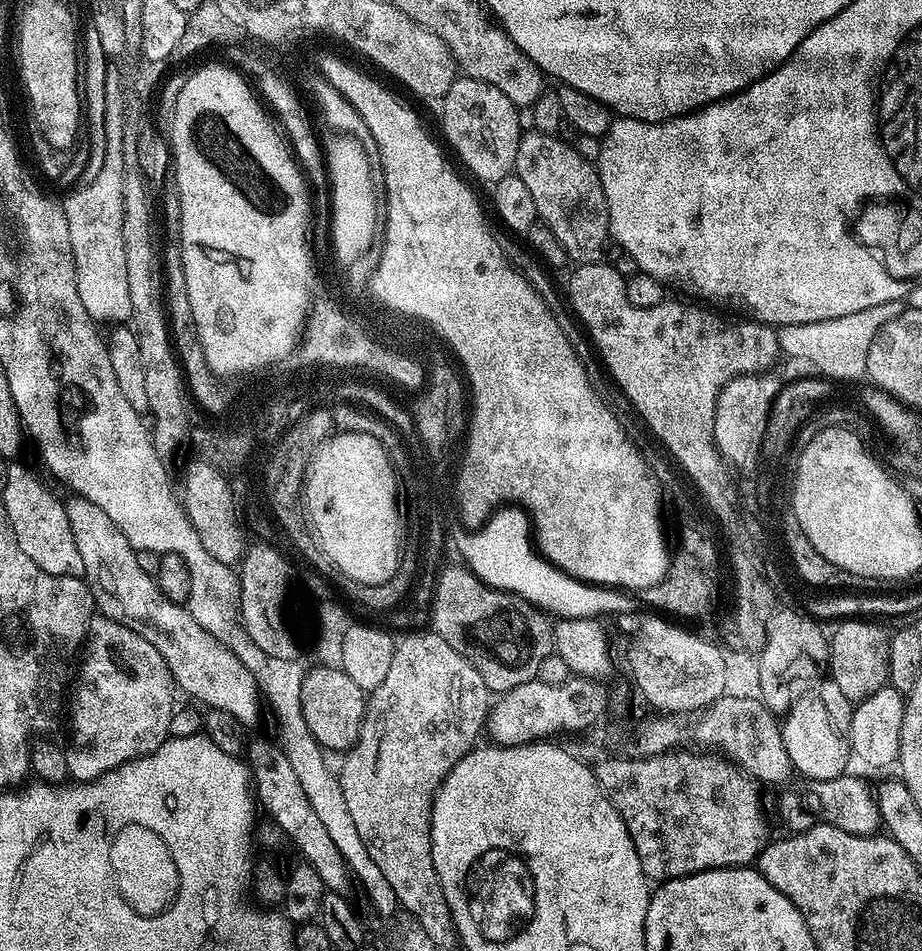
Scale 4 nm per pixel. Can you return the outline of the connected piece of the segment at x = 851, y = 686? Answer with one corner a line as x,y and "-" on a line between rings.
861,618
841,619
830,636
830,660
832,656
832,679
846,694
846,698
859,702
870,698
874,690
885,687
889,683
889,664
891,662
890,632
887,627
879,628
868,620

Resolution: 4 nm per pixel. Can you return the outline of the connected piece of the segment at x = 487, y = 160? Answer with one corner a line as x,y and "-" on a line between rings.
461,75
450,86
450,90
446,90
440,106
440,120
444,123
444,136
449,144
447,147
456,151
457,158
478,179
495,182
515,169
518,142
522,135
521,113
510,102
510,98
502,94
502,90

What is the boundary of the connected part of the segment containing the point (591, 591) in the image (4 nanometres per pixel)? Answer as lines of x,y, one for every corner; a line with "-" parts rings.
501,506
488,517
485,524
461,533
456,540
456,548
469,572
474,573
483,584
499,588
502,592
511,592
513,596
521,596
553,617
605,618
633,611
634,604
627,591
577,580
544,559
534,547
534,533
528,514
519,506

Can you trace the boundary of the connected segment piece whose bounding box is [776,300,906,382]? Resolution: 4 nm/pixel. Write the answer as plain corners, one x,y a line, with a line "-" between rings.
895,300
882,302
882,306
858,310
858,314
846,314
846,318
830,318
809,324
782,324
776,328
778,346
785,357
788,355
792,360
809,360
821,377
832,382
856,380
865,375
866,354
878,330
882,330
882,326
890,322
890,318
898,318
905,307
904,300

